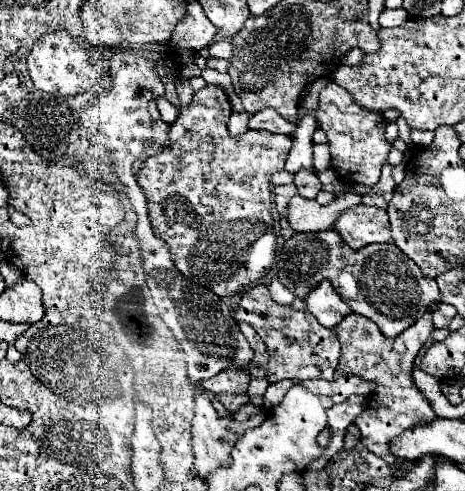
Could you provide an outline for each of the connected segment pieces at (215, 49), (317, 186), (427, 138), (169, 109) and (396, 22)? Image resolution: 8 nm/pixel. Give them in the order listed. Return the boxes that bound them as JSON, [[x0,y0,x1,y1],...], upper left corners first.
[[209,41,231,57],[295,171,321,199],[410,129,433,147],[157,97,179,123],[379,7,409,27]]

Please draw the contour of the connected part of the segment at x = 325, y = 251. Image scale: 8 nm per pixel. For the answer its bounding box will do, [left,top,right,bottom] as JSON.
[275,229,441,337]

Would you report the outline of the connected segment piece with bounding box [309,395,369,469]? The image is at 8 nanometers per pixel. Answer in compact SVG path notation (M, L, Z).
M351 395L347 401L343 401L341 405L333 405L331 409L327 409L327 417L329 417L329 427L333 429L333 437L331 437L331 443L325 447L327 453L321 461L313 463L309 469L323 469L327 459L333 457L341 447L343 447L343 437L345 437L345 431L347 427L355 421L355 417L367 407L367 397L361 397L361 395Z

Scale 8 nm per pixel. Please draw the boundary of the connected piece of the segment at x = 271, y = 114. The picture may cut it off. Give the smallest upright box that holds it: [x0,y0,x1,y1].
[249,109,297,135]

